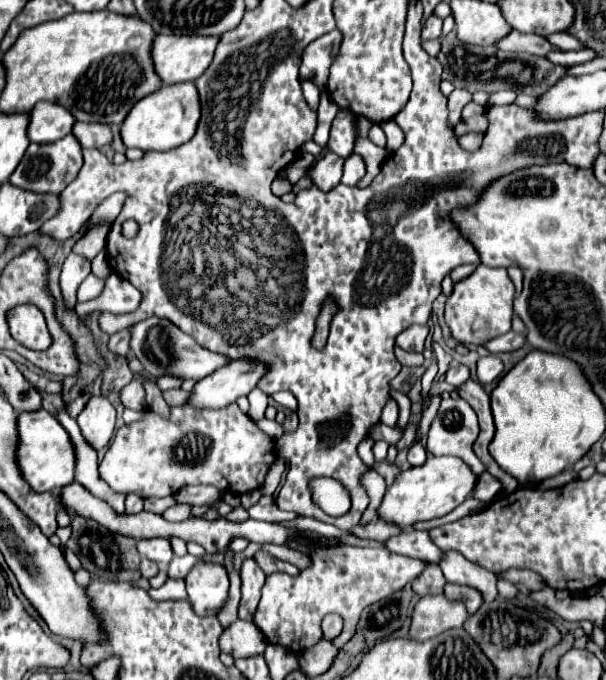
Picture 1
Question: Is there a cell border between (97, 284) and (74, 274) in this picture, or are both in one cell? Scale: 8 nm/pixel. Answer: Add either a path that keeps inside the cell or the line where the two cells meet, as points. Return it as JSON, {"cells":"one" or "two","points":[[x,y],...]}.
{"cells":"two","points":[[78,302],[76,300],[77,289],[79,288],[79,285],[81,285],[81,283],[92,272]]}

